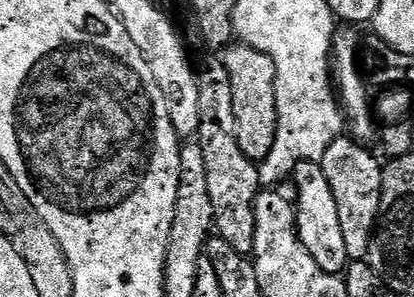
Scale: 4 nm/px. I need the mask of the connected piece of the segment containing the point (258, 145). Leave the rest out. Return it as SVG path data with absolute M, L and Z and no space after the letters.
M242 41L226 48L222 52L221 62L229 73L229 82L233 91L233 117L236 118L236 139L242 153L256 165L262 163L265 157L269 157L273 149L273 141L277 141L277 65L273 65L273 57L261 53Z

